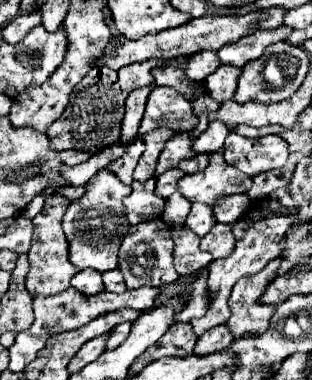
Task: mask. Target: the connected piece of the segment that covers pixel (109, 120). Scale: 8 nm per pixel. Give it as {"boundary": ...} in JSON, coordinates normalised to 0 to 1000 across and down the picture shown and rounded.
{"boundary":[[[295,176],[282,197],[250,218],[244,239],[224,250],[224,271],[205,287],[199,308],[179,313],[147,355],[160,366],[160,387],[173,397],[276,397],[276,403],[314,403],[333,387],[353,387],[385,366],[385,324],[397,313],[397,266],[404,245],[385,234],[372,187],[346,176]]]}

